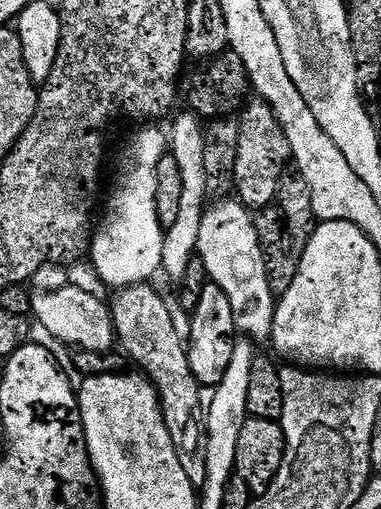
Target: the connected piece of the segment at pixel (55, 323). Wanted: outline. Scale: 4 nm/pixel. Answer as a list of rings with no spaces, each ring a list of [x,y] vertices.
[[[71,286],[53,292],[36,292],[32,298],[32,316],[54,339],[73,344],[73,349],[111,353],[117,343],[116,325],[112,322],[109,305],[100,299],[97,293]]]

